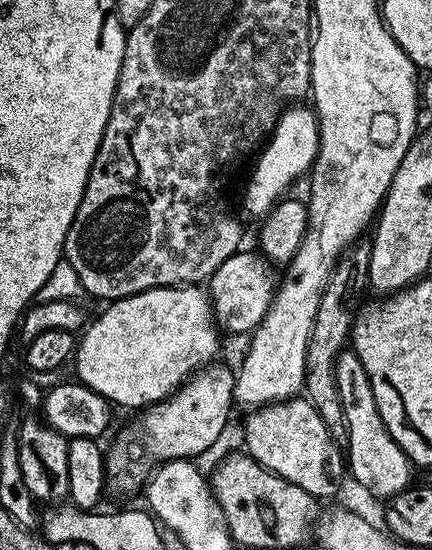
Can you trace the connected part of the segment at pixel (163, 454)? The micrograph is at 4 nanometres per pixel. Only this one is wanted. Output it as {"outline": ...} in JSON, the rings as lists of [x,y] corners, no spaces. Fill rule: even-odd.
{"outline":[[[210,365],[202,367],[161,403],[144,408],[133,423],[133,435],[125,443],[117,443],[113,452],[108,452],[105,460],[105,477],[107,487],[112,491],[142,490],[147,473],[152,472],[158,464],[170,459],[196,460],[196,455],[209,451],[221,439],[225,426],[229,423],[229,410],[235,407],[233,398],[232,370]]]}

